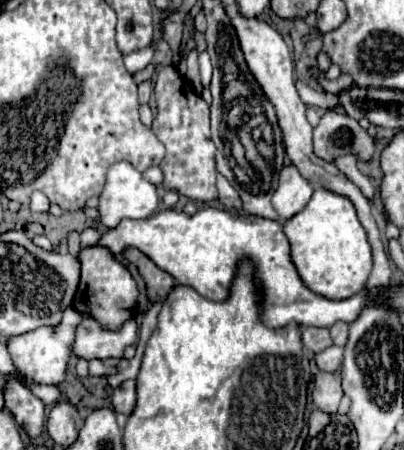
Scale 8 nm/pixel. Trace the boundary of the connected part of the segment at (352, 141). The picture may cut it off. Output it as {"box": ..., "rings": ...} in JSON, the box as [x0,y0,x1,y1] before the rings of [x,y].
{"box":[314,112,376,162],"rings":[[[326,112],[314,132],[314,152],[324,160],[356,154],[356,158],[370,162],[376,152],[376,140],[354,118]]]}

